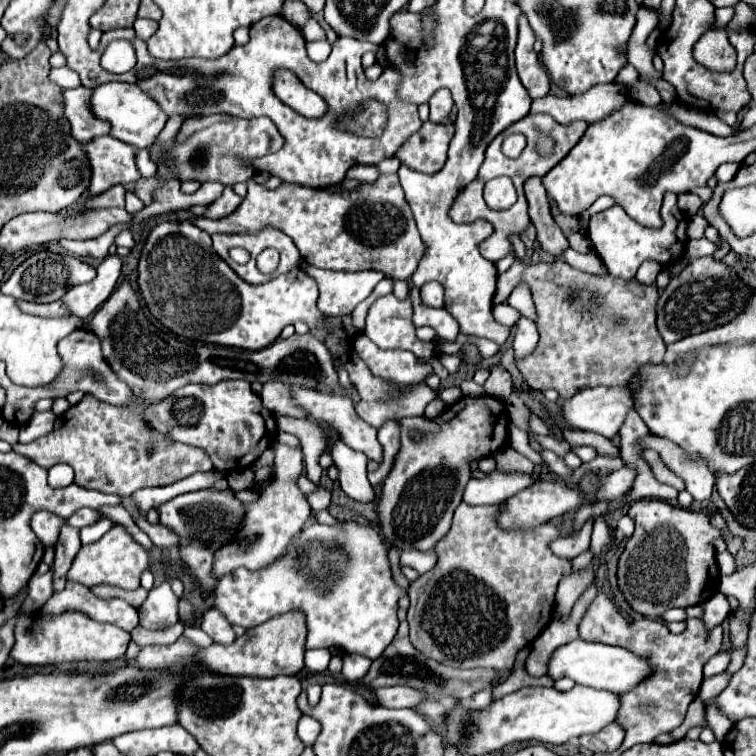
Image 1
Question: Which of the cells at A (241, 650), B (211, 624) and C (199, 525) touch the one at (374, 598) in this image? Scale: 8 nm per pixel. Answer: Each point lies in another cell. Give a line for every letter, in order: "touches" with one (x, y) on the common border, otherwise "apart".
A: touches (285, 613)
B: touches (224, 615)
C: touches (212, 593)

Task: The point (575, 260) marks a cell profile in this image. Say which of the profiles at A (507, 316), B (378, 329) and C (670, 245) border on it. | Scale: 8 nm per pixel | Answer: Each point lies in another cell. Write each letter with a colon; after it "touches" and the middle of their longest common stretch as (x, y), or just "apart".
A: apart
B: apart
C: touches (601, 260)

